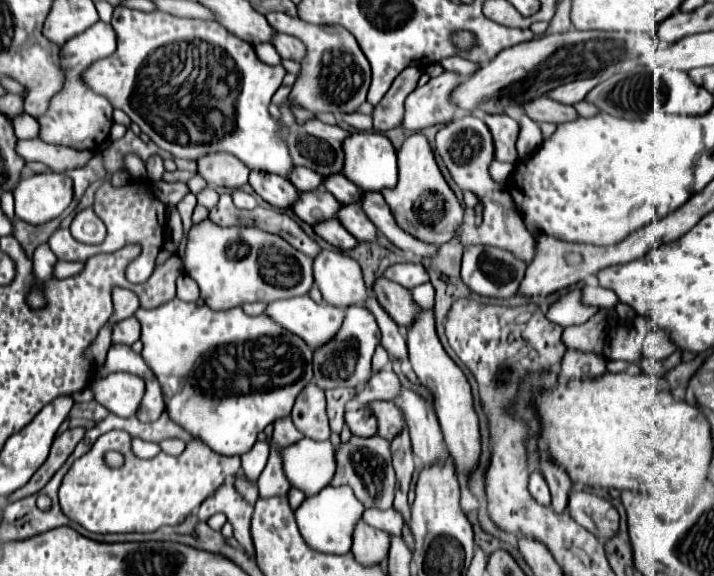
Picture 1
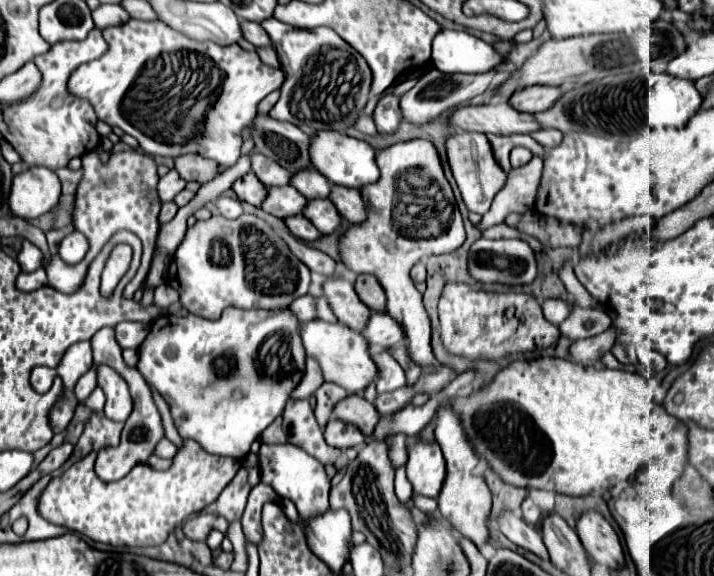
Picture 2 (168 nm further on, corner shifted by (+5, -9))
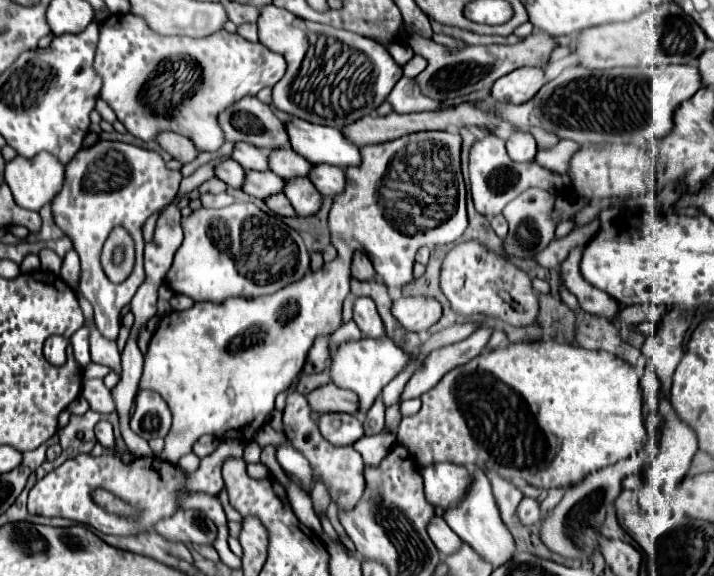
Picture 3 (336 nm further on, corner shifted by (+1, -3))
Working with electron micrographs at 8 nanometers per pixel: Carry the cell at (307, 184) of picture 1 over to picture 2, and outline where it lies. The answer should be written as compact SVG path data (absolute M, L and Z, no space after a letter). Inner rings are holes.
M253 154L251 158L253 162L253 174L257 174L257 178L265 184L265 186L287 186L291 184L291 172L281 168L279 164L275 164L273 160L269 160L263 154Z

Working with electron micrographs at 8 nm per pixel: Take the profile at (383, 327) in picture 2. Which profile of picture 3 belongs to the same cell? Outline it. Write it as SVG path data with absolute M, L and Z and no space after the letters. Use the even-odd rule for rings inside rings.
M407 296L393 302L393 316L413 332L427 332L433 324L439 322L443 308L435 298L417 298Z

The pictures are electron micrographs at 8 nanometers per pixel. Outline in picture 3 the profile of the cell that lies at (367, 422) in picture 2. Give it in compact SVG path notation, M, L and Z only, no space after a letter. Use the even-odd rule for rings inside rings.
M333 382L309 392L307 402L309 402L309 408L319 414L325 414L325 412L355 414L357 412L357 396L351 394L349 390L337 388Z

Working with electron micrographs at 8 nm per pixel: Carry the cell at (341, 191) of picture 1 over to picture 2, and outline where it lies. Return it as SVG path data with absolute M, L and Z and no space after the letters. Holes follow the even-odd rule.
M317 170L311 172L297 172L291 180L291 184L309 200L315 198L329 198L331 192L331 184L329 180L325 180L325 176L321 176Z

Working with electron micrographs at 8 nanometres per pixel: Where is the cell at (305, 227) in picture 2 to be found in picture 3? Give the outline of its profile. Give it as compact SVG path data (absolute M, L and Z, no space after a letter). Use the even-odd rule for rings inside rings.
M273 194L273 198L265 198L263 200L267 204L267 208L279 216L295 216L295 210L291 208L289 200L285 198L285 194Z

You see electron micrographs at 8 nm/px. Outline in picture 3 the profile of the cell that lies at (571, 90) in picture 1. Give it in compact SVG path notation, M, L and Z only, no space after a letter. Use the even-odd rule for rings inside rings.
M519 68L503 78L499 78L491 86L491 98L497 102L513 102L523 104L531 100L537 90L547 82L545 74L537 68Z

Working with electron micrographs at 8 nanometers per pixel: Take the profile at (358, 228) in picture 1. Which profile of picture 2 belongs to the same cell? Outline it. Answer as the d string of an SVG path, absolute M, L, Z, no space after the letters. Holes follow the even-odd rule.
M309 200L305 218L309 218L323 234L335 234L341 230L341 214L333 208L331 200Z

